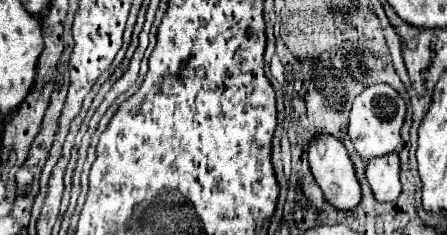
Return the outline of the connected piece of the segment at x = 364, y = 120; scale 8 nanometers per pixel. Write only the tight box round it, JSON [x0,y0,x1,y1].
[348,84,406,162]

